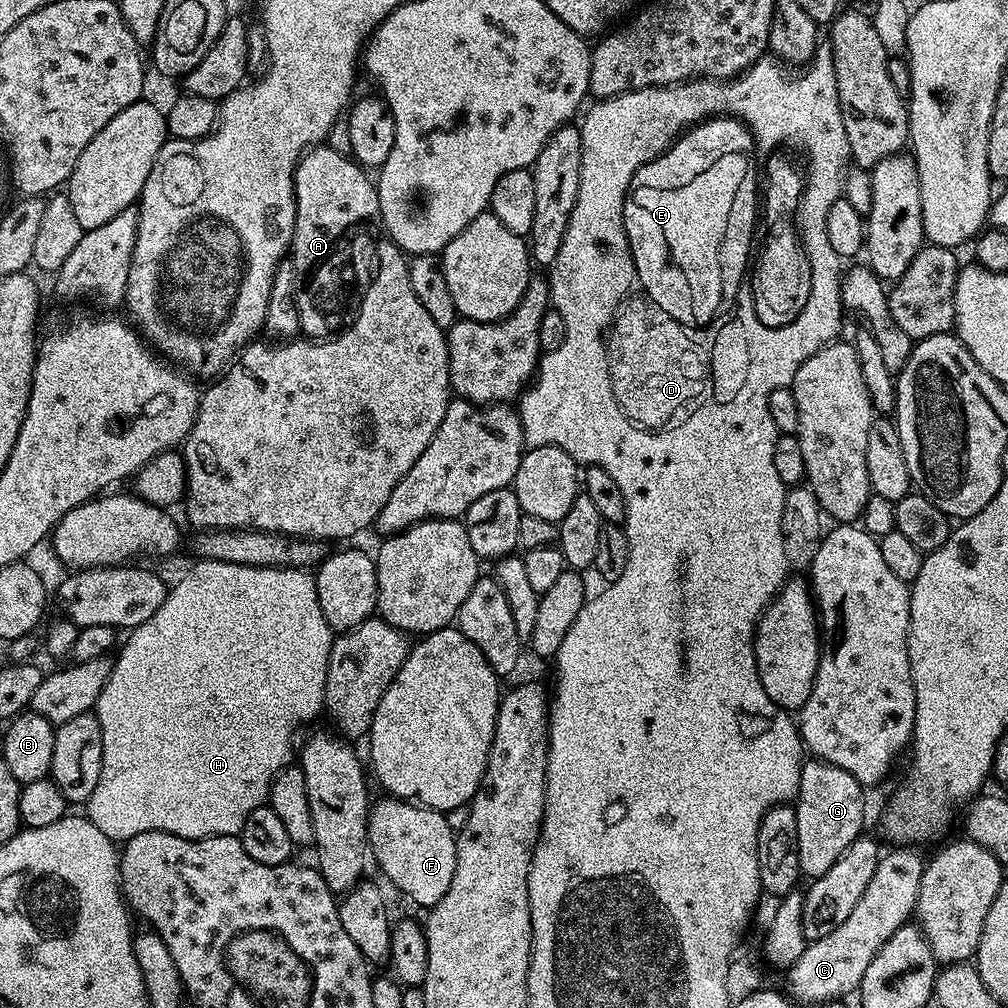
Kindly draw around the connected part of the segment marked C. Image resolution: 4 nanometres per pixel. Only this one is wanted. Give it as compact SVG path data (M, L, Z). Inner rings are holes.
M915 847L895 848L881 857L869 885L863 890L846 921L825 938L811 941L798 962L787 971L786 976L789 976L792 986L790 994L797 1003L819 1005L828 1000L843 999L850 992L855 993L866 967L870 966L878 950L915 913L918 886L921 885L926 862L914 850Z

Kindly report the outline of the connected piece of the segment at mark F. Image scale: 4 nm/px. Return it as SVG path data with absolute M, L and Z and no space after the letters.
M383 798L368 809L368 846L380 872L424 910L431 910L450 890L456 865L456 837L447 815L423 804Z

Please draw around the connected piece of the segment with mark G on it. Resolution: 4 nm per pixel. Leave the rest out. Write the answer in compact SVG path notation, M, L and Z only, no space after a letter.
M805 759L800 767L800 785L794 801L798 822L798 862L805 877L826 874L844 851L865 831L865 789L846 770L824 760Z

